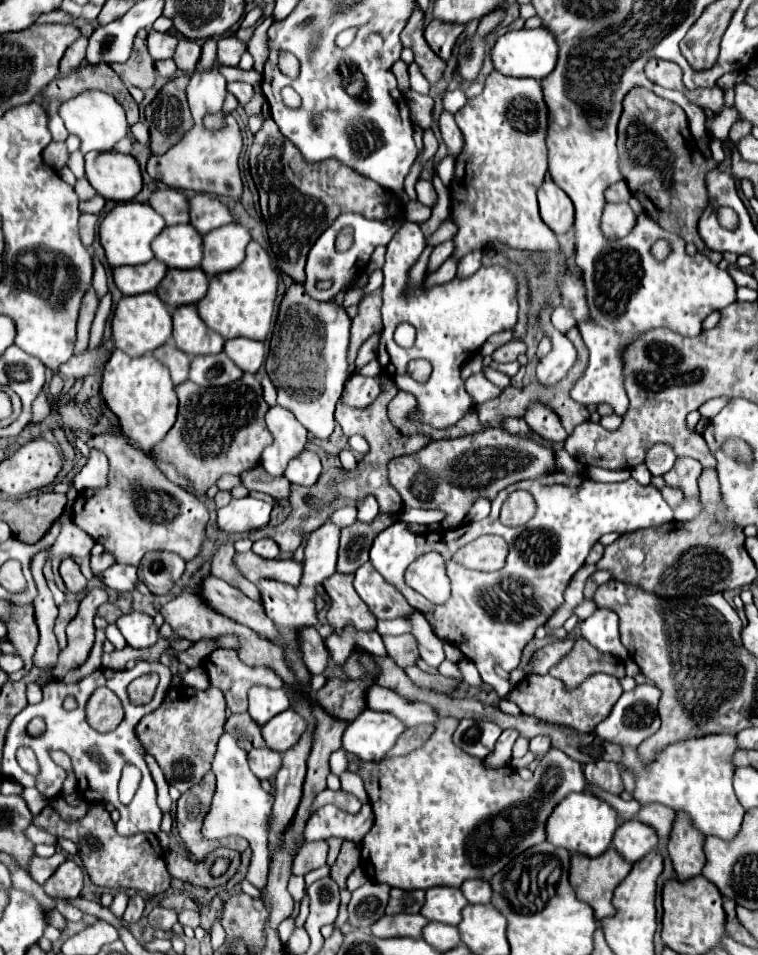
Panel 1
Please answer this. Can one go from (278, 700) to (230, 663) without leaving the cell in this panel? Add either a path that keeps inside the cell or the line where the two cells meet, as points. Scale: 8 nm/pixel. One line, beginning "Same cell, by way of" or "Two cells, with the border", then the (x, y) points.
Two cells, with the border (247, 713), (247, 709), (249, 708), (249, 700), (247, 699), (247, 693), (252, 686), (264, 685), (273, 687), (273, 689), (280, 689), (285, 687)

